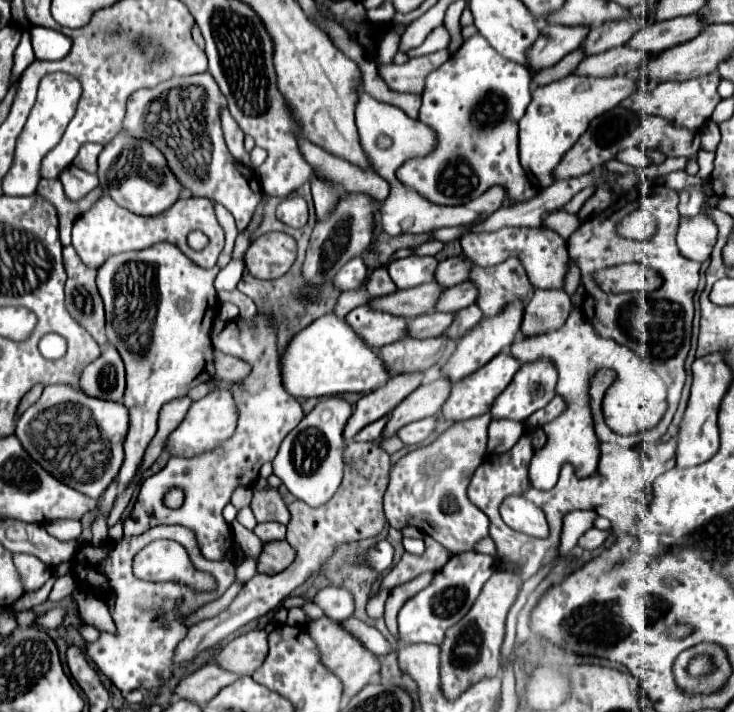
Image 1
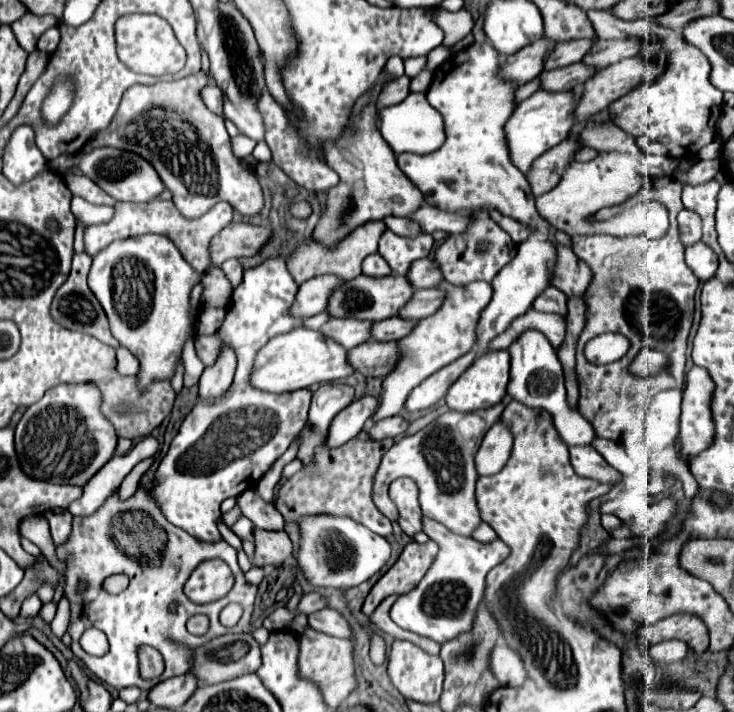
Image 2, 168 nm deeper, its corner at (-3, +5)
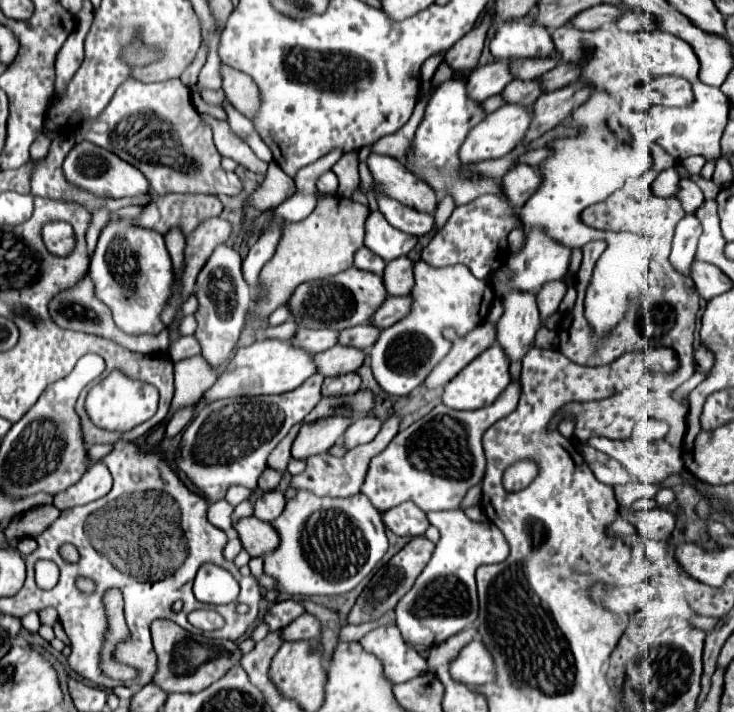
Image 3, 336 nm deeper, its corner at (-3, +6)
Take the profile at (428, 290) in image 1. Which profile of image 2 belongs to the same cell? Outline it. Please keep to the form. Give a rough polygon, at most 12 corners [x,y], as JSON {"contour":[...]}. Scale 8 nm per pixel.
{"contour":[[357,276],[325,312],[379,322],[397,316],[413,288],[405,276]]}

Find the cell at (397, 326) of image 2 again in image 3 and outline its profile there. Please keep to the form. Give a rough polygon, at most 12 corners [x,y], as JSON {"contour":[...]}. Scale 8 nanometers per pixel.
{"contour":[[373,323],[343,329],[339,343],[369,351],[379,339]]}

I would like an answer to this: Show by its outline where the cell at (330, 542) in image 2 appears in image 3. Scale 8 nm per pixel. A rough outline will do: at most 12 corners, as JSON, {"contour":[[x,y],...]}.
{"contour":[[301,491],[265,573],[289,595],[343,595],[389,547],[363,493]]}

